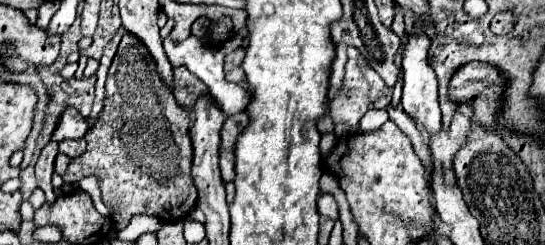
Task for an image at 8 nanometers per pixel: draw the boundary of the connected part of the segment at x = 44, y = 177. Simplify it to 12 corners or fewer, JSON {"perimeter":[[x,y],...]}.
{"perimeter":[[57,144],[41,150],[35,164],[38,186],[46,202],[55,202],[52,185]]}

